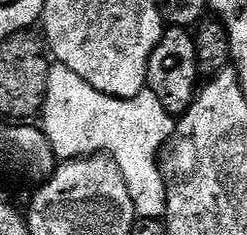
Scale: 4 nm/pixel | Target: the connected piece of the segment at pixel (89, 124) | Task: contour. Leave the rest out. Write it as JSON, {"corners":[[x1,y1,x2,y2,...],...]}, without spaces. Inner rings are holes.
{"corners":[[55,63,48,73,48,93,44,99,41,112,42,131,47,134,49,145,53,149,56,160,81,159,85,155,106,153,117,161,121,173,125,177,125,185,129,185,129,197,133,197,133,205,138,218,153,217,163,219,167,214,167,183,159,168,159,152,175,131,176,116,170,115,157,101,150,89,145,89,132,99,119,99,97,90,89,81,82,79,65,65]]}

